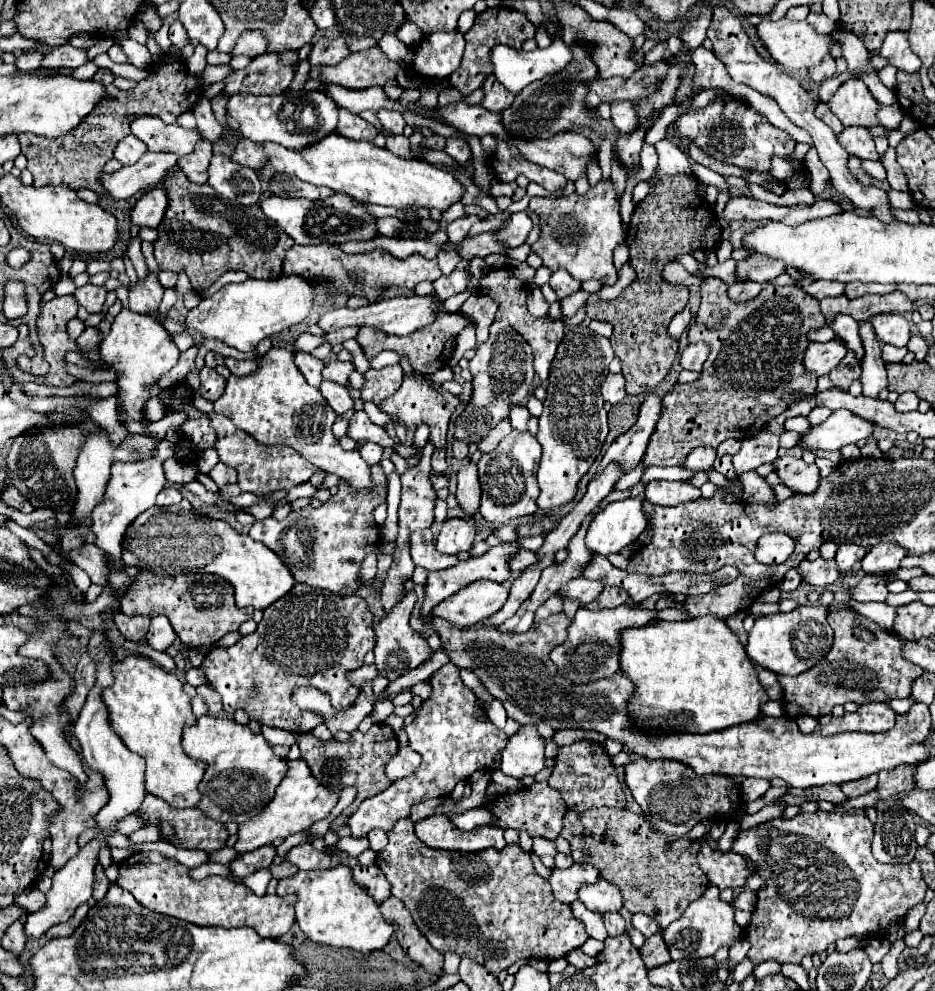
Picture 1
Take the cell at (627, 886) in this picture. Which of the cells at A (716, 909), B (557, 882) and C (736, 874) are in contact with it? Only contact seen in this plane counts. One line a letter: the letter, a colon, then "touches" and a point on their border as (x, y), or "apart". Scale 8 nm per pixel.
A: touches (685, 909)
B: touches (592, 865)
C: touches (698, 864)

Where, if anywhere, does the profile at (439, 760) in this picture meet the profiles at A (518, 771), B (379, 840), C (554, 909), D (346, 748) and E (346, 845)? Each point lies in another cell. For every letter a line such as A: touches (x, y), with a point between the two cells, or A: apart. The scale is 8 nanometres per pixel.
A: touches (505, 745)
B: touches (376, 828)
C: touches (396, 822)
D: touches (369, 797)
E: touches (357, 837)

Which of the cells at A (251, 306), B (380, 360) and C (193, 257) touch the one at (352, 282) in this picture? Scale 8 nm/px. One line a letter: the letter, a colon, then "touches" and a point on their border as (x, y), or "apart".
A: touches (300, 278)
B: apart
C: touches (284, 259)

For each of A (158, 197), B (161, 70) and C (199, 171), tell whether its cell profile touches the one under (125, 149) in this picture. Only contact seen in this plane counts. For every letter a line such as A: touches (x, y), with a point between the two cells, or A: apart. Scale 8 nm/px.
A: apart
B: touches (118, 142)
C: apart

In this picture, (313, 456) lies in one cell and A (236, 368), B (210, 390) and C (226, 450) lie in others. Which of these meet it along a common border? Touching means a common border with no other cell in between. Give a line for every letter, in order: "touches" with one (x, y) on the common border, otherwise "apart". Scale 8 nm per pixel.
A: touches (244, 375)
B: touches (221, 393)
C: touches (263, 443)

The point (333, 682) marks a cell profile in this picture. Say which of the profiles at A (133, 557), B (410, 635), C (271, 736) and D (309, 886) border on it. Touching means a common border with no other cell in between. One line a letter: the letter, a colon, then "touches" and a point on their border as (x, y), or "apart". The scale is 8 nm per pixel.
A: touches (279, 597)
B: touches (374, 636)
C: touches (280, 728)
D: apart

